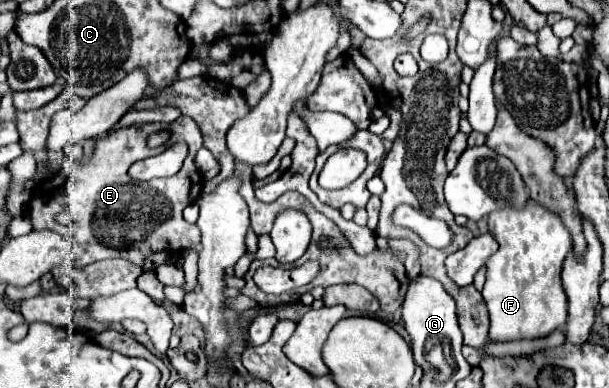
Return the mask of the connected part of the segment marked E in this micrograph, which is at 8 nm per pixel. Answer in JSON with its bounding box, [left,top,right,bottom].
[27,117,203,267]

